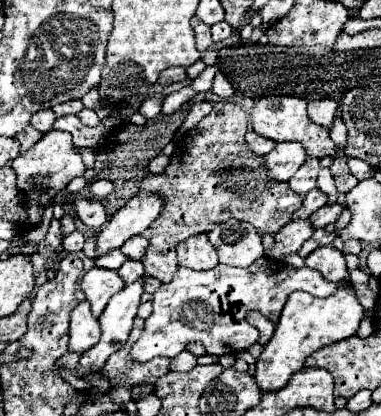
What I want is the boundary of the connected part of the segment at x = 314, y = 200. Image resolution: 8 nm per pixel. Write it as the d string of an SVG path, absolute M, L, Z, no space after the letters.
M315 188L315 190L311 190L311 192L305 196L303 206L293 214L293 218L309 218L317 208L321 208L321 206L325 206L325 204L327 204L325 194L321 194L321 190Z

